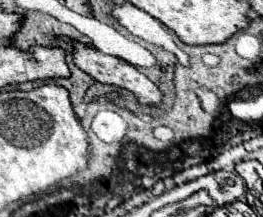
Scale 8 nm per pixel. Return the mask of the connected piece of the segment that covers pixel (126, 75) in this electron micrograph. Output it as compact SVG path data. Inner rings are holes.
M64 38L66 42L70 42L74 46L74 62L80 70L84 70L86 74L90 74L96 82L100 84L108 84L108 86L114 86L114 88L122 88L122 90L128 90L136 96L136 100L144 106L160 106L162 104L162 92L160 88L148 80L136 66L124 62L122 58L116 58L116 56L106 56L102 52L98 52L96 48L90 48L90 46L84 46L80 42L74 42L74 40L68 40Z

